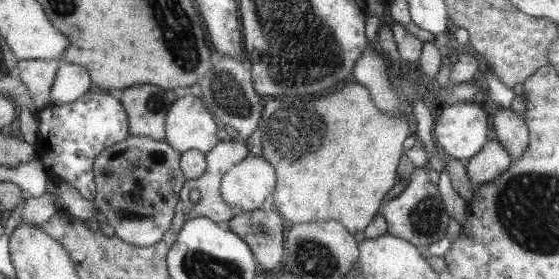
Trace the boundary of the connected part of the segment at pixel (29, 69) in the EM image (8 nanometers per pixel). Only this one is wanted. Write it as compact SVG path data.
M20 60L16 74L27 84L39 111L51 105L52 87L56 82L57 60Z

